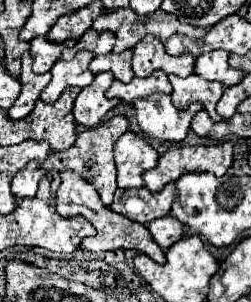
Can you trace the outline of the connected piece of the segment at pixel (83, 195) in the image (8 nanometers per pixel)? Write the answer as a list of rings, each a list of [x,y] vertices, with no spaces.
[[[71,170],[61,172],[61,186],[59,186],[59,190],[57,190],[57,214],[63,216],[63,218],[83,216],[83,218],[87,218],[87,220],[95,226],[97,234],[91,236],[91,238],[85,238],[85,240],[81,242],[81,248],[83,248],[83,250],[89,250],[89,252],[103,252],[103,250],[117,250],[117,248],[123,248],[123,250],[137,250],[137,252],[147,254],[147,256],[149,256],[151,260],[155,260],[157,264],[163,264],[163,262],[165,262],[165,252],[163,252],[163,250],[159,248],[159,244],[153,240],[149,228],[143,226],[143,224],[139,224],[139,222],[133,222],[133,220],[129,220],[129,218],[125,218],[125,216],[113,212],[113,210],[109,210],[109,208],[101,202],[101,198],[99,198],[95,186],[93,186],[91,182],[87,182],[85,178],[81,178],[77,172],[71,172]]]

